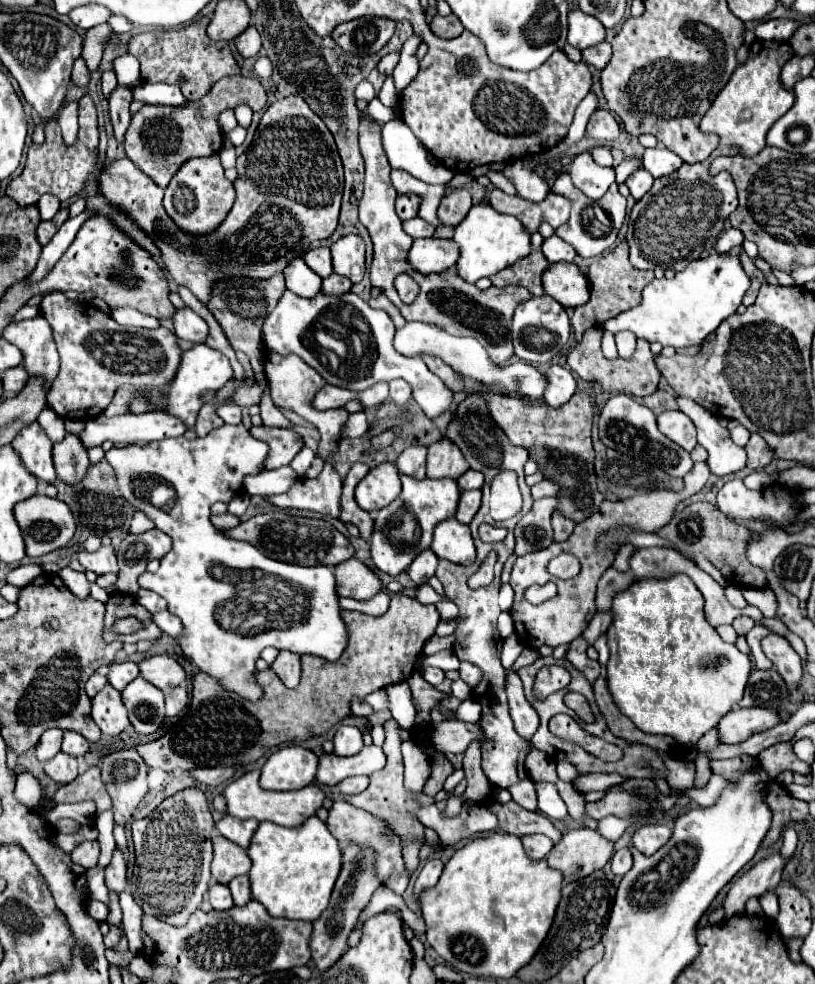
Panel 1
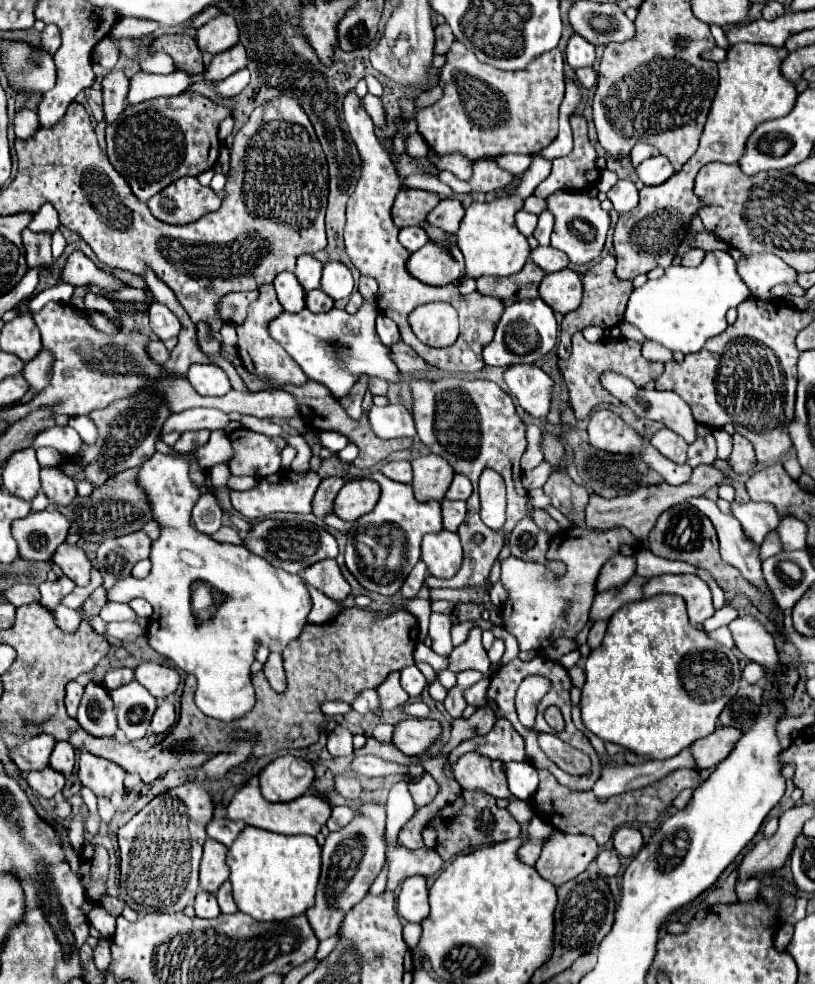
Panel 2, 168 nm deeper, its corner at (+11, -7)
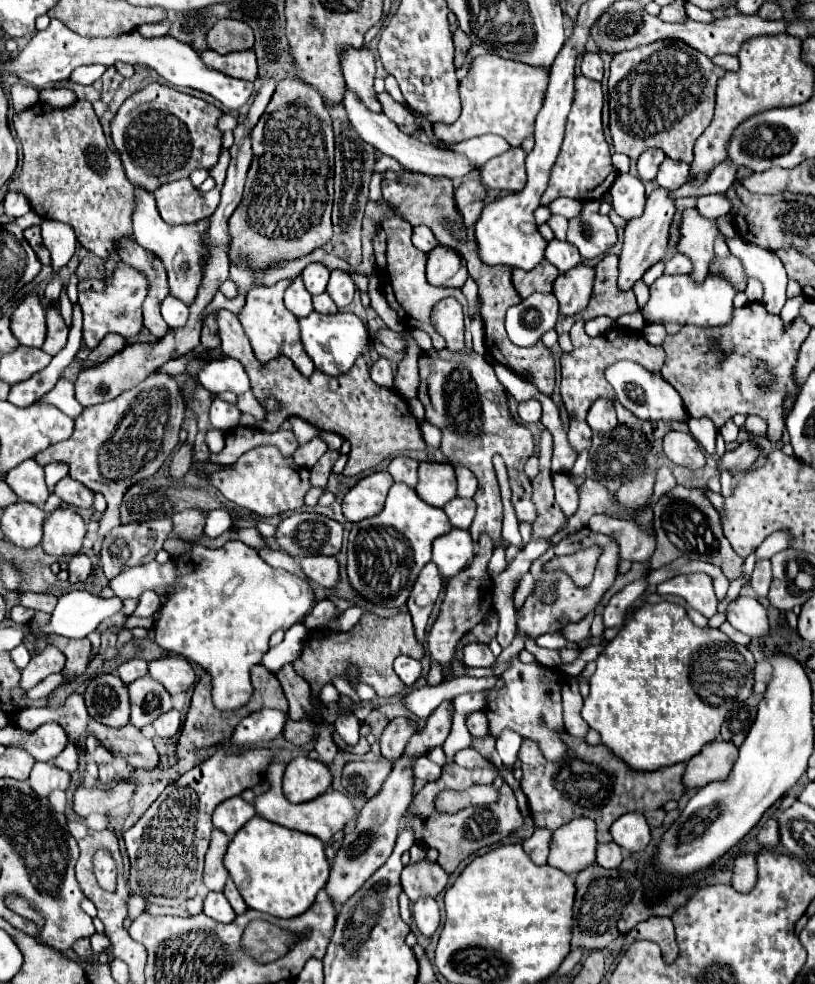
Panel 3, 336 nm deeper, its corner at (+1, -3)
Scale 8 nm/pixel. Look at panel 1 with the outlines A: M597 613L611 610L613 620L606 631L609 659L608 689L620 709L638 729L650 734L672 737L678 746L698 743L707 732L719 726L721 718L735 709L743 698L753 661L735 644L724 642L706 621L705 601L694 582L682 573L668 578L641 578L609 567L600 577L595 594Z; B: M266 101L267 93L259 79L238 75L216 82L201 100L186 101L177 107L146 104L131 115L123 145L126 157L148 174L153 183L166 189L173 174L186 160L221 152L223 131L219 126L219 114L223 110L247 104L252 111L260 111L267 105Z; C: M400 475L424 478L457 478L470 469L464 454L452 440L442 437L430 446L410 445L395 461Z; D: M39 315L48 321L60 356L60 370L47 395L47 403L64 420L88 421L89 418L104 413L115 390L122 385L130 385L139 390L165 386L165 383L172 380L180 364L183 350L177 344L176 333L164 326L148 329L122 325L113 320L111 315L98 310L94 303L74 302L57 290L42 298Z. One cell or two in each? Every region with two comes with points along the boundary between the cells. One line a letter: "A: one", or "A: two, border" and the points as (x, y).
A: two, border (635, 579), (629, 586), (614, 595), (610, 604), (611, 609)
B: one
C: two, border (427, 447), (426, 462), (427, 476)
D: one

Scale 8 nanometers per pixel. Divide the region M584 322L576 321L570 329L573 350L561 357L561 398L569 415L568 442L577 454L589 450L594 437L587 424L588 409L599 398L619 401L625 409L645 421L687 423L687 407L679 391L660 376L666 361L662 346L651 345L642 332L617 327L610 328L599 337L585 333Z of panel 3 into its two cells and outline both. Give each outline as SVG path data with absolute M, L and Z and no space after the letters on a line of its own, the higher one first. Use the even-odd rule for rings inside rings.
M576 321L570 329L570 336L573 344L573 350L570 353L564 353L561 357L561 398L565 404L565 409L569 415L570 426L568 428L568 442L577 454L581 451L589 450L594 437L590 425L587 424L588 409L599 398L616 401L614 389L604 377L604 370L609 364L615 364L619 360L628 360L639 363L647 371L658 374L666 361L666 353L662 346L651 345L642 332L617 327L610 328L599 337L589 337L585 333L584 322Z
M619 360L615 364L609 364L604 370L606 381L614 389L616 400L623 405L625 409L631 411L639 419L645 421L667 421L687 423L689 417L687 407L683 403L683 397L679 391L663 379L660 374L651 373L645 367L628 360Z

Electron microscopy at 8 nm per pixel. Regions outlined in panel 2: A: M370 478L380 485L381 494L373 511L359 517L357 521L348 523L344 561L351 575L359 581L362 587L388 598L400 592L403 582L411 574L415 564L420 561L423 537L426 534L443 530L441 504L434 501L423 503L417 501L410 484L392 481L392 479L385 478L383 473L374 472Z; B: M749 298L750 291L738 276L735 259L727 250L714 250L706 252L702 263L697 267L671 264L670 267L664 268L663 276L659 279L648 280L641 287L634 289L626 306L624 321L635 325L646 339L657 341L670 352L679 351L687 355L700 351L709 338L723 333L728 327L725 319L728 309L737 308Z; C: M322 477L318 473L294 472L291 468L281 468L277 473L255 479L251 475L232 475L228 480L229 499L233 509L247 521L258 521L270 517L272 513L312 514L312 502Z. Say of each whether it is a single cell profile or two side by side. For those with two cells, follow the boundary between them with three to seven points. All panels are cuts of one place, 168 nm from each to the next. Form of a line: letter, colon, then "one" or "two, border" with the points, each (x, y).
A: one
B: one
C: two, border (257, 479), (251, 488), (229, 490)

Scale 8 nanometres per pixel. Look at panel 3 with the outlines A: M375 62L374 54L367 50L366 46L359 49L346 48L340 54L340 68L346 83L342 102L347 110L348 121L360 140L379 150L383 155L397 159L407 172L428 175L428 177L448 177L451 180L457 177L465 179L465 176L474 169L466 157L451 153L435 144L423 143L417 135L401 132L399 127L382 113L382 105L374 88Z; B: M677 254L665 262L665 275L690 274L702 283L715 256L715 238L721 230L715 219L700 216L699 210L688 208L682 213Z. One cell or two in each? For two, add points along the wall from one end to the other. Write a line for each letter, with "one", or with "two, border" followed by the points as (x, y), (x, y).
A: two, border (345, 89), (349, 89), (373, 112), (381, 112)
B: two, border (678, 252), (684, 253), (690, 259), (692, 265), (690, 274)

